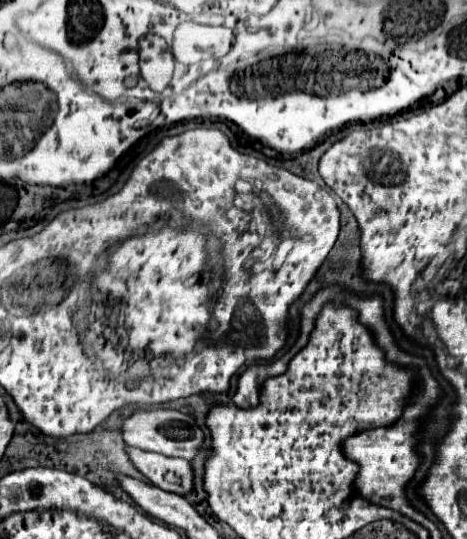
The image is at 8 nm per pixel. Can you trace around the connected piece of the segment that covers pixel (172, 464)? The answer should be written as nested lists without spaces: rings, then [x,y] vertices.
[[[127,448],[133,464],[161,490],[187,496],[195,490],[193,466],[183,458],[169,458],[155,452],[143,452],[139,448]]]

